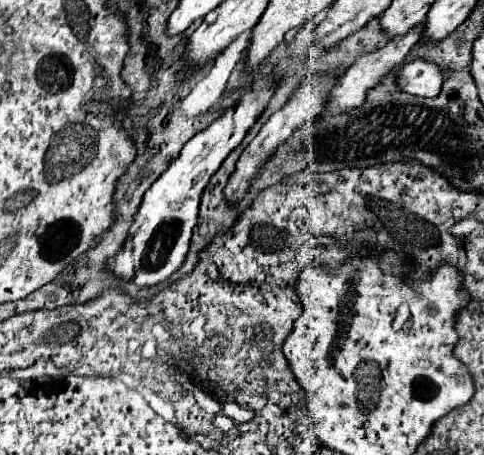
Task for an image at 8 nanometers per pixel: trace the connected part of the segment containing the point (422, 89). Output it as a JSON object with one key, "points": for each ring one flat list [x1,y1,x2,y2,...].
{"points":[[427,61,405,63,397,77,397,83,403,91,421,97,435,97,441,89,441,81,443,81,441,69]]}

